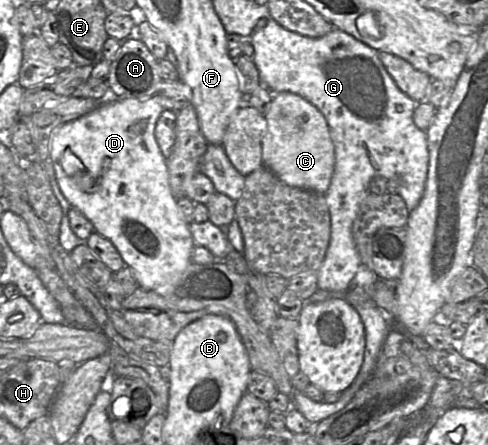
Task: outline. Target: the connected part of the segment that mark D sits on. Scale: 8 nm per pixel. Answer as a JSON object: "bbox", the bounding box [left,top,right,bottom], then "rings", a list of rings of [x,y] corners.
{"bbox":[49,94,195,294],"rings":[[[157,94],[145,99],[118,98],[99,105],[89,113],[52,132],[49,157],[61,192],[93,225],[94,231],[110,240],[125,264],[131,268],[138,286],[158,294],[169,294],[192,262],[195,242],[189,224],[177,206],[169,173],[155,138],[155,126],[164,110]]]}

